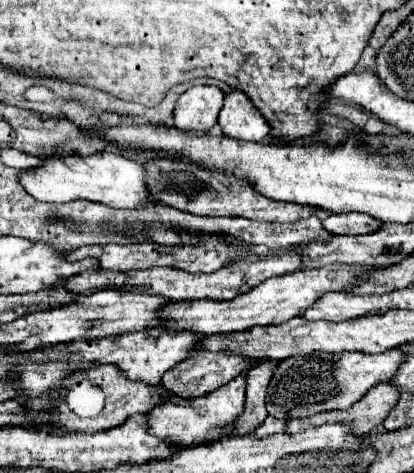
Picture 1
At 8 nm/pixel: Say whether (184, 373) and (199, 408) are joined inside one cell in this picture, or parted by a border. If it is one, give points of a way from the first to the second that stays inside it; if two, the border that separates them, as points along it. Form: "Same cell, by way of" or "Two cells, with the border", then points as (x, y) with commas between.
Two cells, with the border (188, 400), (205, 397), (217, 391), (220, 387), (226, 386), (238, 375), (247, 374)

